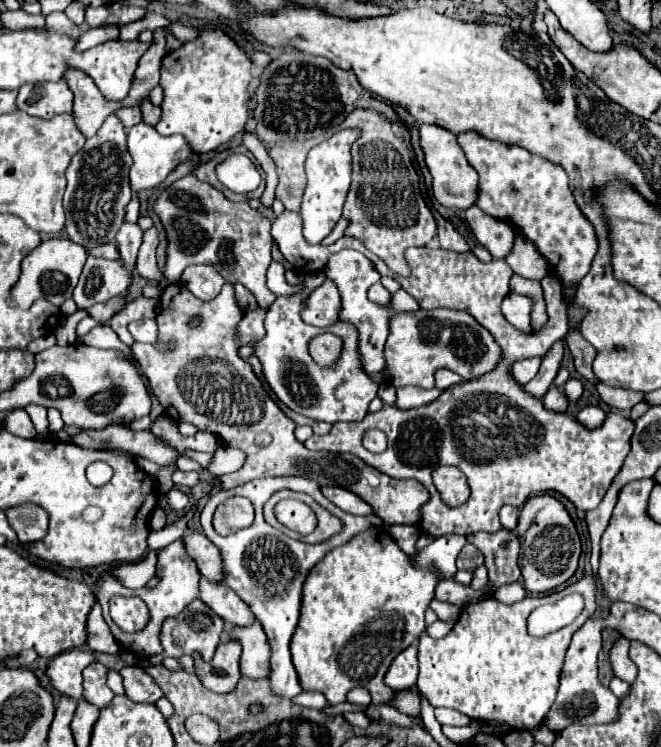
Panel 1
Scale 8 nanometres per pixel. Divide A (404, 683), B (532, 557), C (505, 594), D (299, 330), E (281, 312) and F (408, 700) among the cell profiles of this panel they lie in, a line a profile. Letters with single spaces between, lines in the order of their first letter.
A
B
C
D E
F

